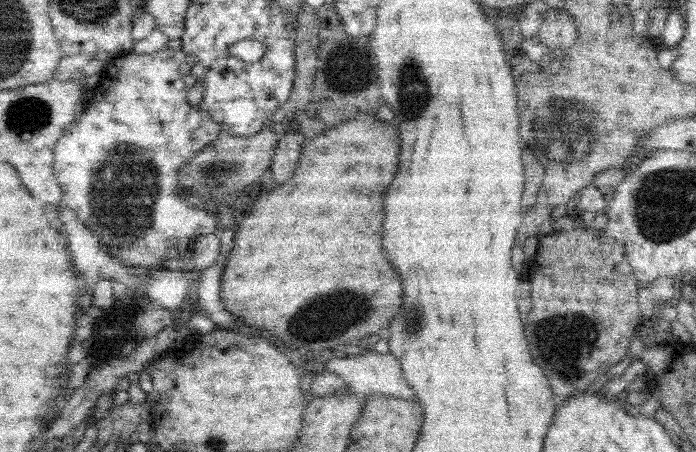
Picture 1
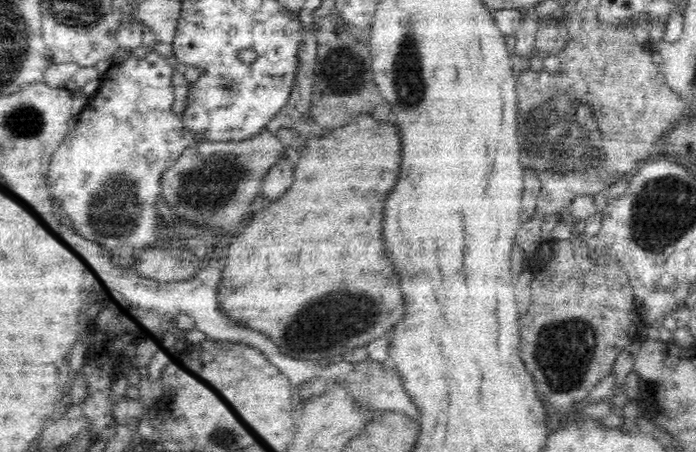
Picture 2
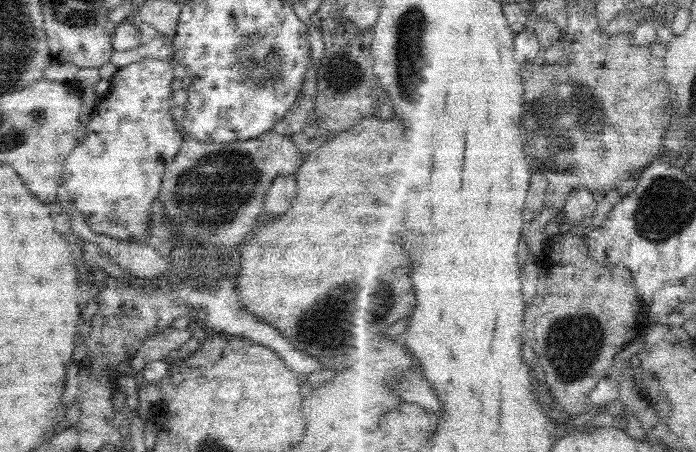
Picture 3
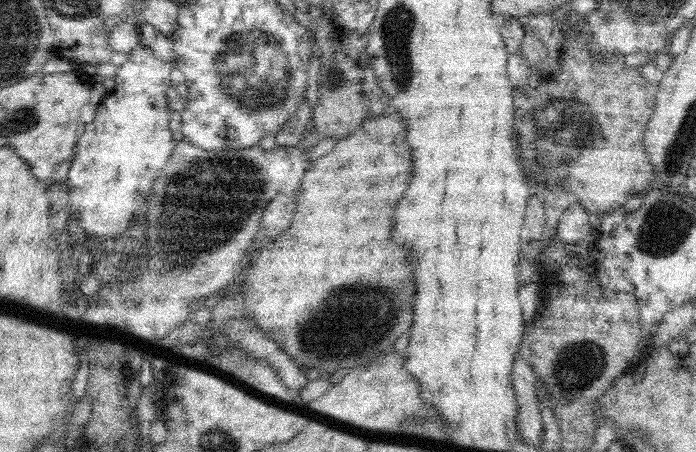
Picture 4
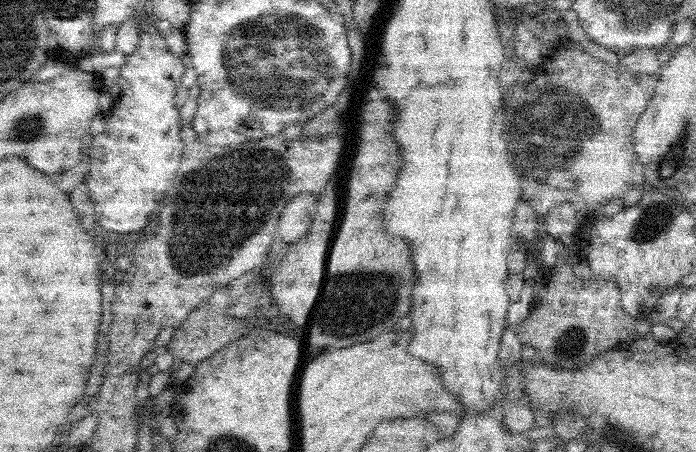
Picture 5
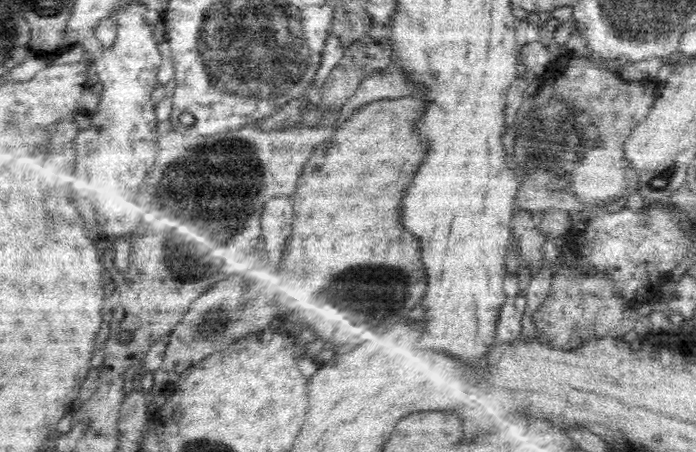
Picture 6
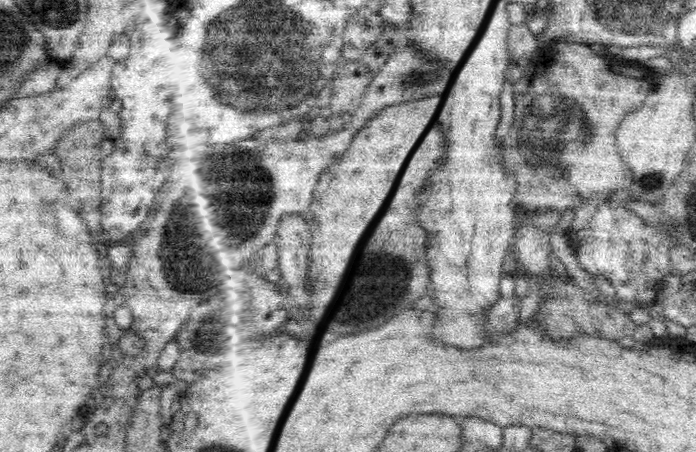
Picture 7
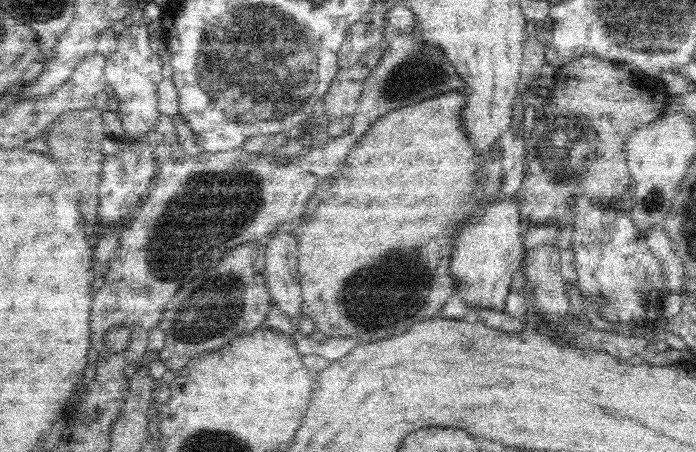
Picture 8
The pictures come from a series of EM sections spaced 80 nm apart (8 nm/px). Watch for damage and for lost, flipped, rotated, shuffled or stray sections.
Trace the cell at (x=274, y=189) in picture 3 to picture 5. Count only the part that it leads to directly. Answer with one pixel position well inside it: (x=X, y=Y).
(x=295, y=222)

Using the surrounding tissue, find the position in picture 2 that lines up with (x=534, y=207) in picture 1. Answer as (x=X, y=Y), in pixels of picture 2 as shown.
(x=531, y=210)

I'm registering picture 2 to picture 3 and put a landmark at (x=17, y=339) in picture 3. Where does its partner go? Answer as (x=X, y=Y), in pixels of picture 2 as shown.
(x=21, y=330)

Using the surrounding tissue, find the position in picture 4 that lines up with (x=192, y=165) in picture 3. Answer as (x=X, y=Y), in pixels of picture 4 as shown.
(x=191, y=166)

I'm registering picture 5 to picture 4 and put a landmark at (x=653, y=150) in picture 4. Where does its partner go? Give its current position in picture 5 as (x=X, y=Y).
(x=650, y=140)

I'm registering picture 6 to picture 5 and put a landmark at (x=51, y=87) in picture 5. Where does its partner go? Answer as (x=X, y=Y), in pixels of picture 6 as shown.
(x=34, y=81)

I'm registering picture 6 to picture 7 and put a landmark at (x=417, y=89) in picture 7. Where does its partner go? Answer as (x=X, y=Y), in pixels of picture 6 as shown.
(x=404, y=88)

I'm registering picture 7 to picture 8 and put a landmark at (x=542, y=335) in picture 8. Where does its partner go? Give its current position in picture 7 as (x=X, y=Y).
(x=533, y=320)

